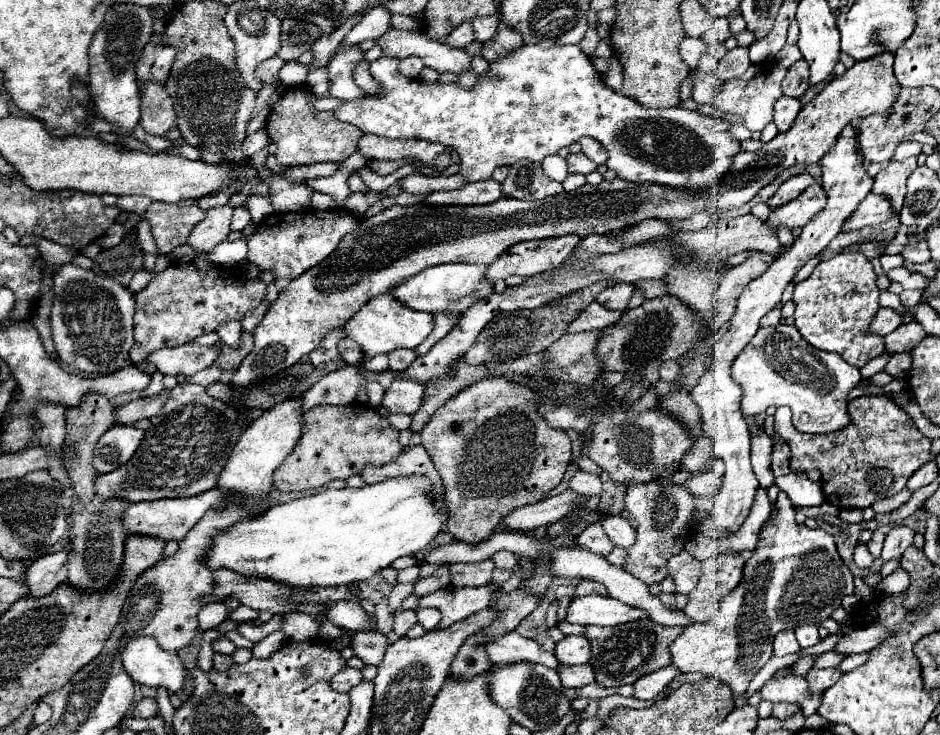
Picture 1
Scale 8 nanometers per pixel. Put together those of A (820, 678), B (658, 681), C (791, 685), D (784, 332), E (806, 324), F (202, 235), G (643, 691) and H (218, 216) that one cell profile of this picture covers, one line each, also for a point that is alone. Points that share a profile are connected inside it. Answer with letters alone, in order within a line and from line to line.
A
B G
C
D
E
F H

